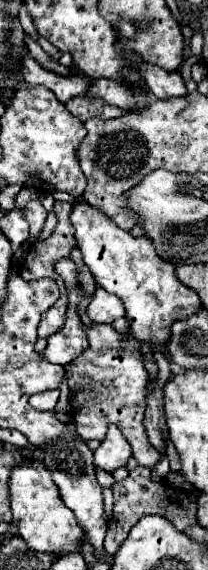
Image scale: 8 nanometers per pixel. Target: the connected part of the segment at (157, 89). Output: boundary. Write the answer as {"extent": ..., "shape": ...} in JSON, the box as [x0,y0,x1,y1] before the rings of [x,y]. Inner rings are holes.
{"extent":[143,67,187,99],"shape":[[[145,67],[143,69],[145,83],[149,91],[159,99],[171,99],[171,97],[183,97],[187,93],[185,83],[179,73],[167,73],[161,67]]]}

